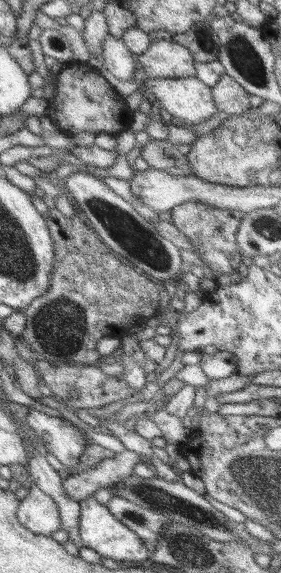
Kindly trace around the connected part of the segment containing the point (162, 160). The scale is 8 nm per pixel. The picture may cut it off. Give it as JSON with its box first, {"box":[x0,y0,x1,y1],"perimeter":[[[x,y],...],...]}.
{"box":[140,141,192,177],"perimeter":[[[148,141],[143,146],[140,157],[146,160],[149,168],[166,172],[174,177],[192,176],[186,156],[177,150],[177,146],[168,144],[168,141]]]}

